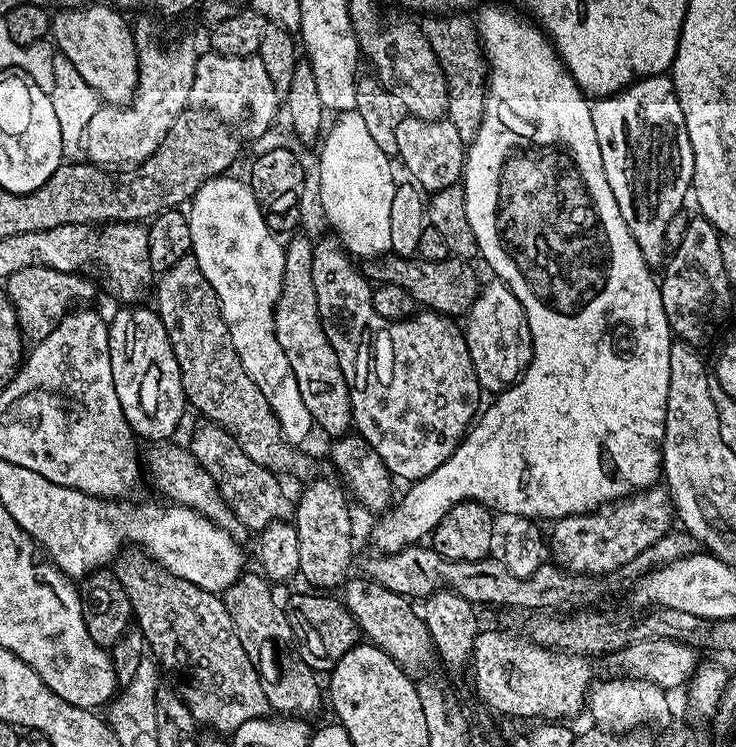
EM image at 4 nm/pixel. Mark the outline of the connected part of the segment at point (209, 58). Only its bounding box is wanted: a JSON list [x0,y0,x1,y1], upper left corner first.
[192,50,280,142]

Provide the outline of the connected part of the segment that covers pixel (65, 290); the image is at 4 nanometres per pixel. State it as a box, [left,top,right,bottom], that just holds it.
[6,266,97,342]

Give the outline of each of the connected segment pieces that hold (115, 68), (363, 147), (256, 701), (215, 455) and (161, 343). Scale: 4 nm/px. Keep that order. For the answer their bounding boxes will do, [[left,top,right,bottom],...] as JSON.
[[50,4,140,106],[318,111,398,258],[114,550,269,729],[190,422,294,530],[108,306,186,442]]

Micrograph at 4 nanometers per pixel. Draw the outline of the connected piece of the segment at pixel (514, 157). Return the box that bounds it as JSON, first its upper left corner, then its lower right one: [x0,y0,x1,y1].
[372,4,674,554]

